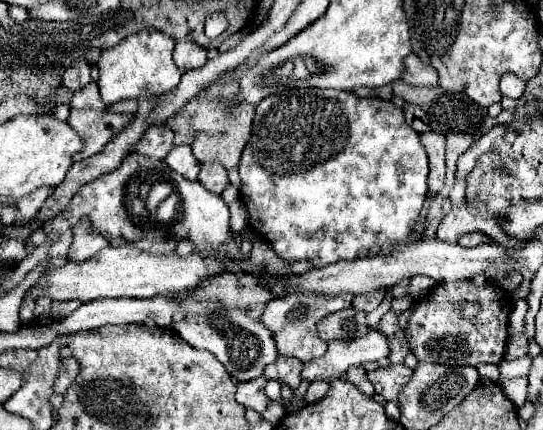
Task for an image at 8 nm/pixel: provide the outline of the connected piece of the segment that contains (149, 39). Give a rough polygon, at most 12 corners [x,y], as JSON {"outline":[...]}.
{"outline":[[139,31],[95,65],[105,105],[175,89],[175,41]]}

